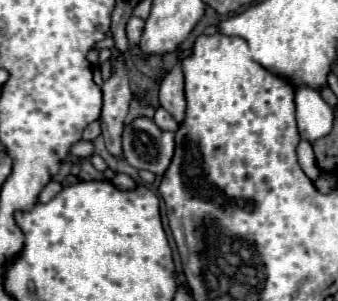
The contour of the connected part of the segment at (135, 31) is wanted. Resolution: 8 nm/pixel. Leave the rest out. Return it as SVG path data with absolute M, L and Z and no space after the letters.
M131 17L131 19L129 19L129 23L127 23L127 37L129 37L129 43L139 43L143 25L145 25L145 21L143 21L141 17Z

